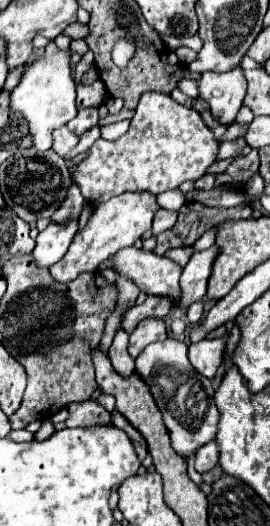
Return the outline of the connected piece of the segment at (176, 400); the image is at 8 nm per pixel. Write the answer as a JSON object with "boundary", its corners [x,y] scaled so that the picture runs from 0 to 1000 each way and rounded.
{"boundary":[[[619,643],[604,650],[552,654],[500,684],[500,707],[537,722],[537,730],[559,741],[559,753],[574,757],[581,776],[604,787],[604,806],[626,817],[633,848],[656,863],[693,871],[700,863],[722,863],[730,852],[767,844],[796,833],[804,802],[811,802],[811,779],[789,764],[789,734],[781,722],[744,715],[693,681],[693,654]]]}

